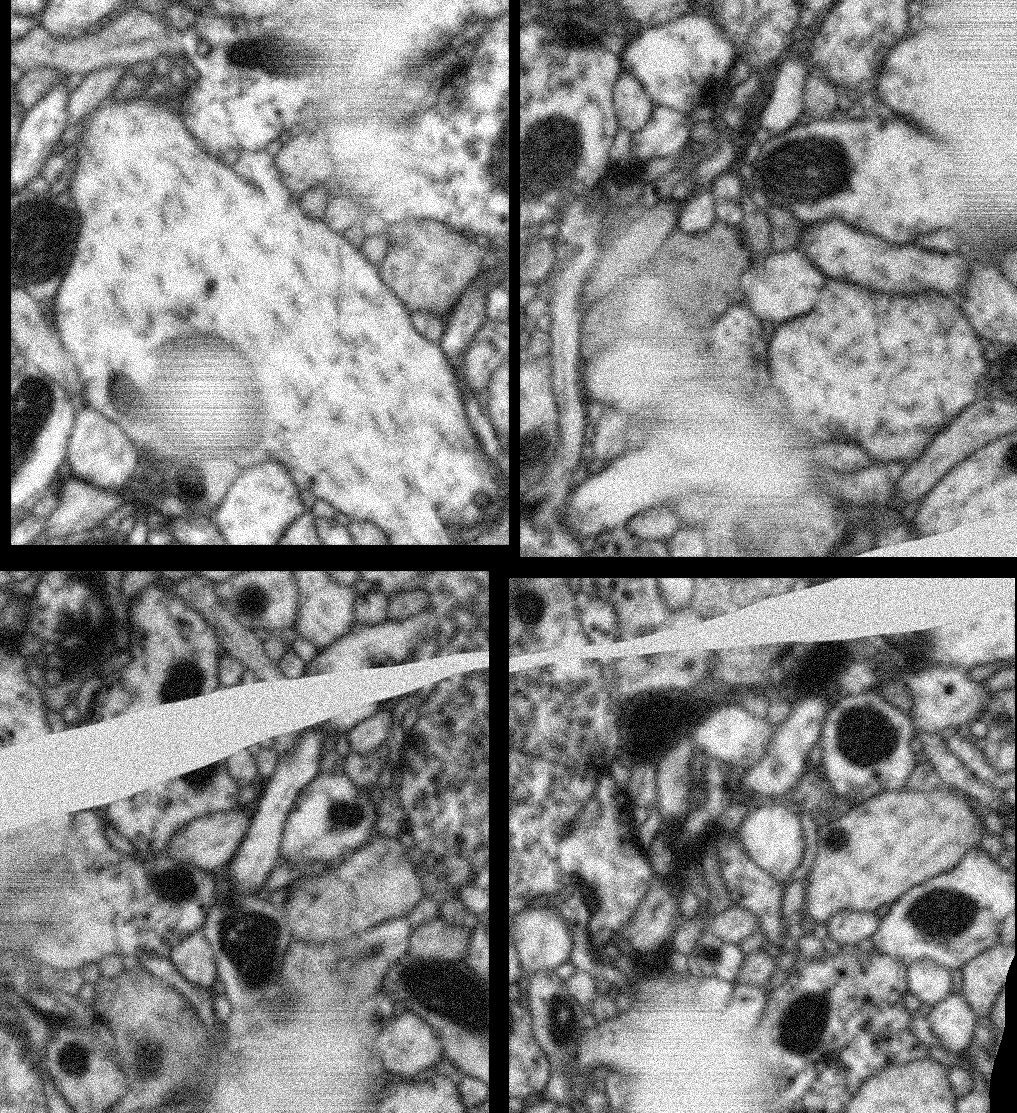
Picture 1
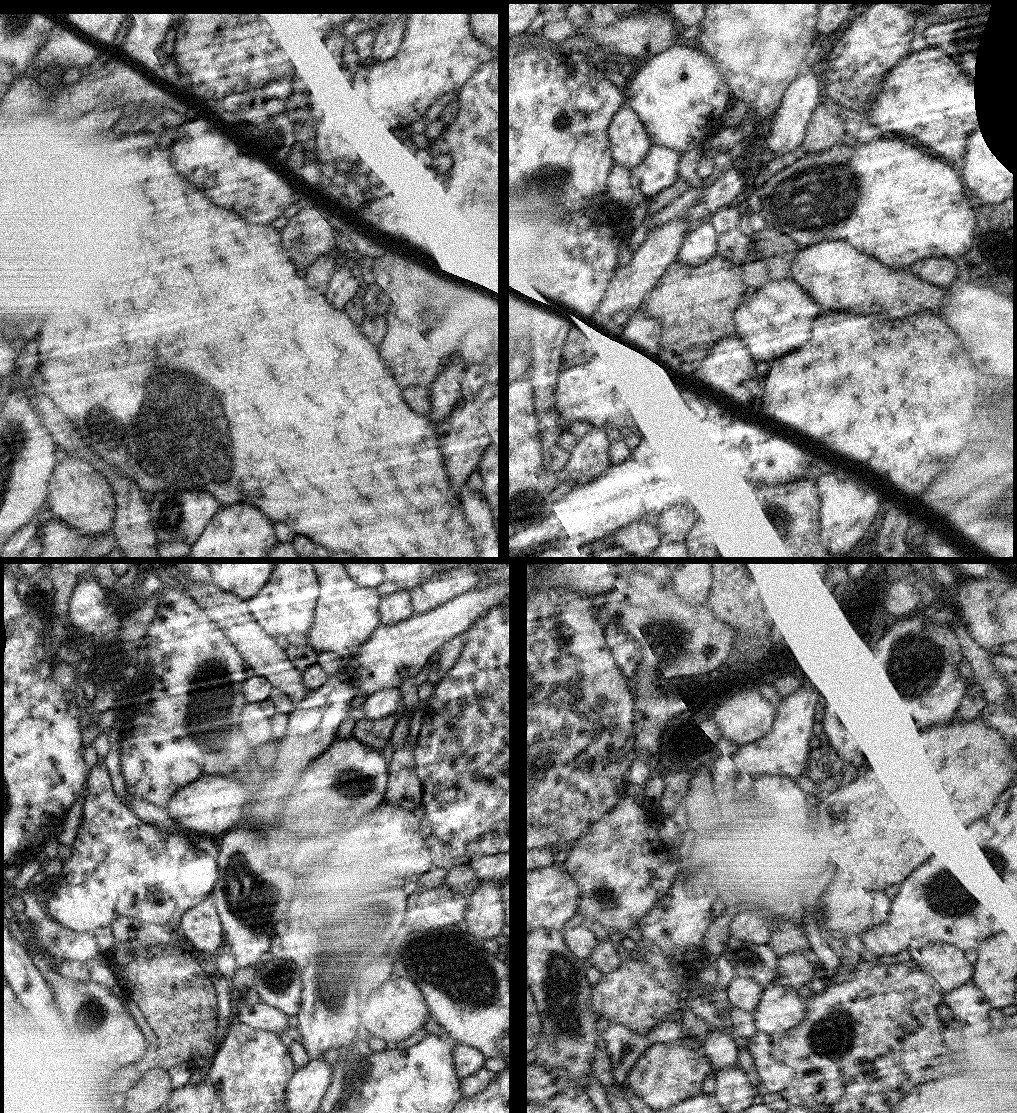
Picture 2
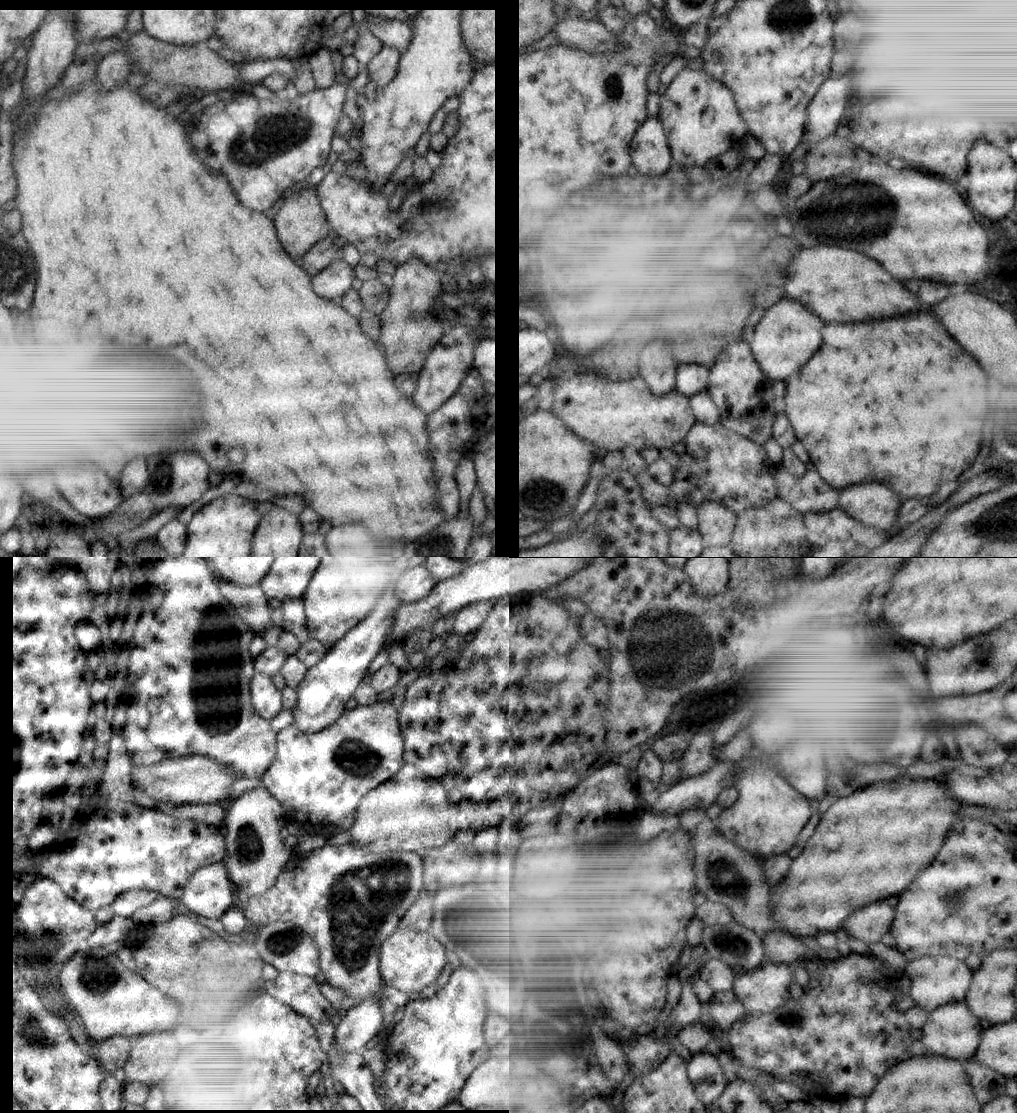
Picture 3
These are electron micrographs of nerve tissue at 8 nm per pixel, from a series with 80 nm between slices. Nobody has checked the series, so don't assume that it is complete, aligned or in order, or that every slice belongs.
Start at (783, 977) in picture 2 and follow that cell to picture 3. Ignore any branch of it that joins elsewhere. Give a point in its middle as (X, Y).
(779, 947)

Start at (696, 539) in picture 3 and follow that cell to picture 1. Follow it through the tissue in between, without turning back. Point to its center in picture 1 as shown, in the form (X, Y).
(660, 525)

